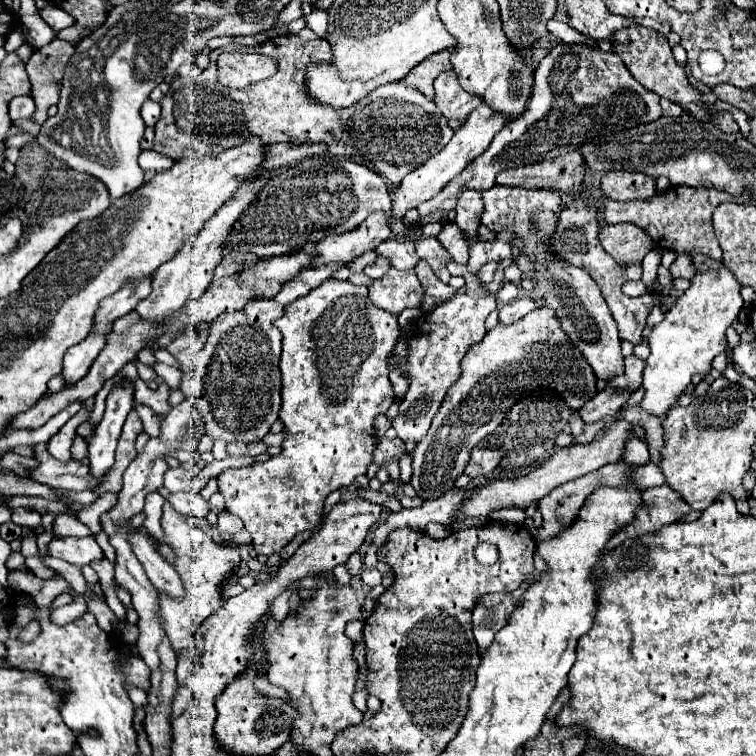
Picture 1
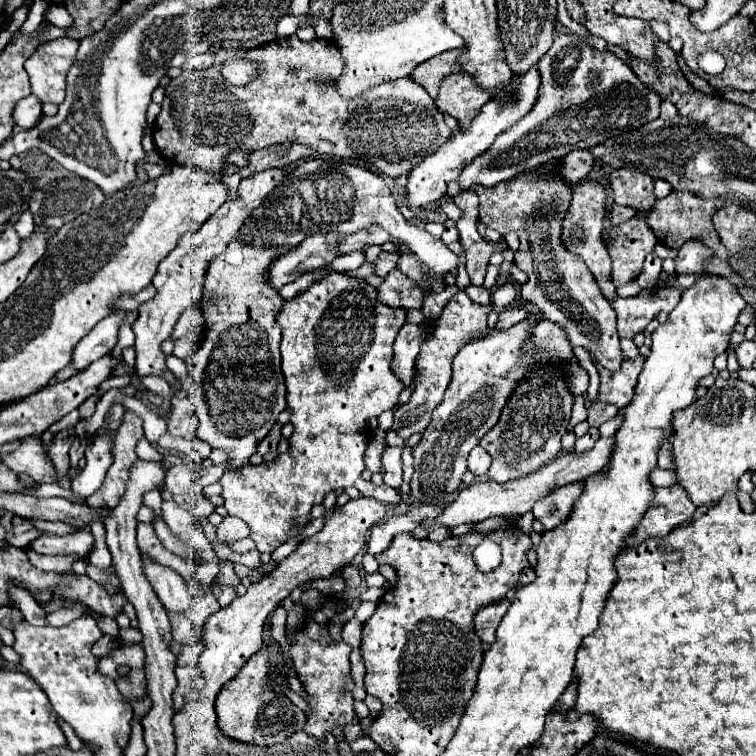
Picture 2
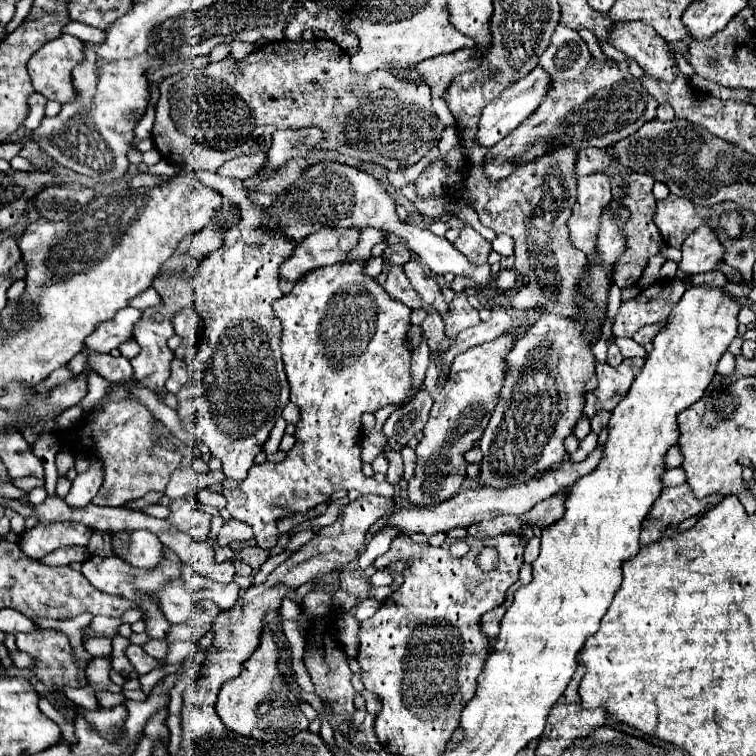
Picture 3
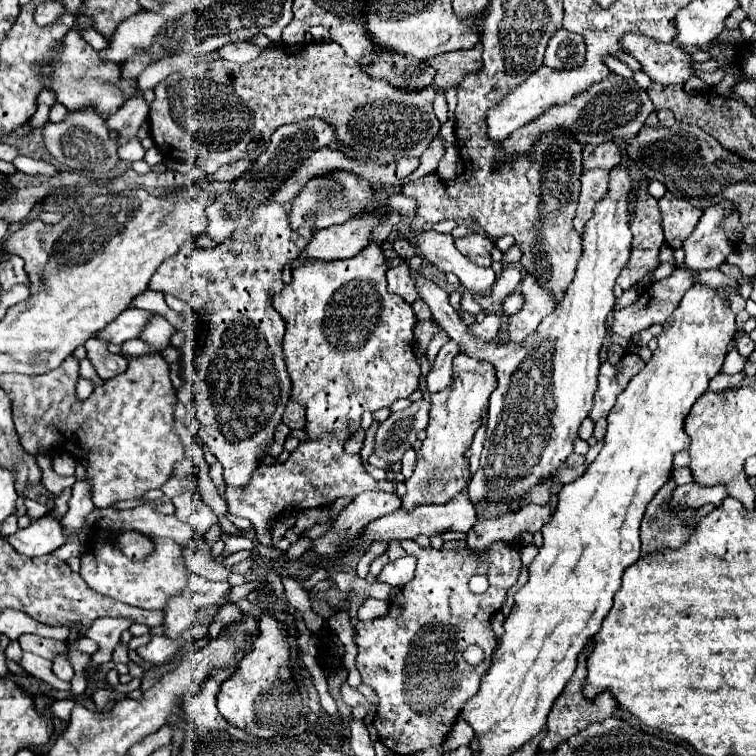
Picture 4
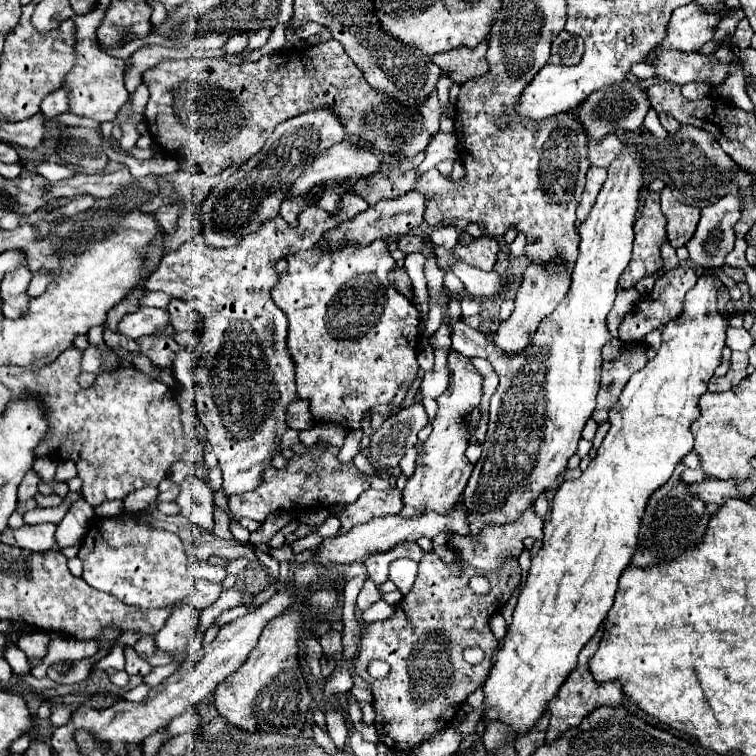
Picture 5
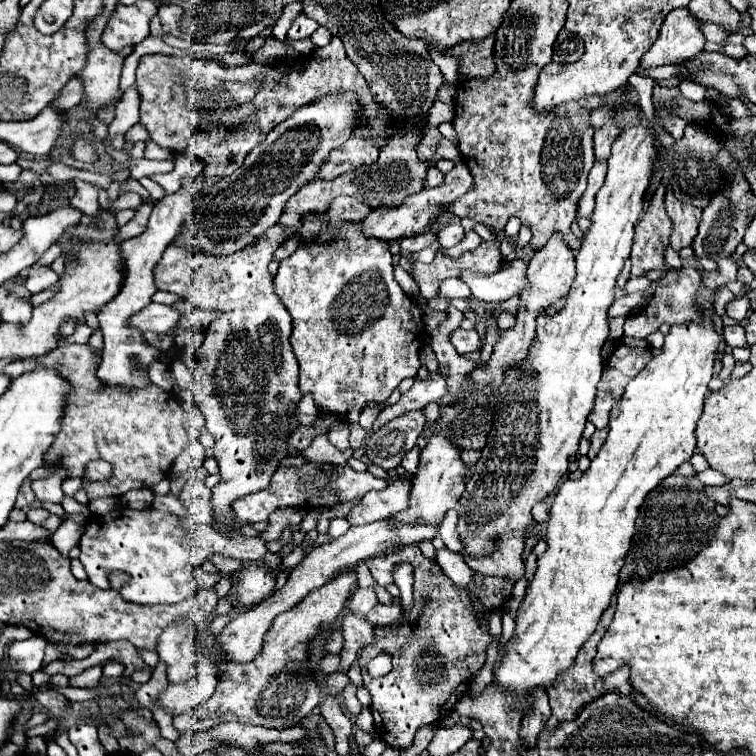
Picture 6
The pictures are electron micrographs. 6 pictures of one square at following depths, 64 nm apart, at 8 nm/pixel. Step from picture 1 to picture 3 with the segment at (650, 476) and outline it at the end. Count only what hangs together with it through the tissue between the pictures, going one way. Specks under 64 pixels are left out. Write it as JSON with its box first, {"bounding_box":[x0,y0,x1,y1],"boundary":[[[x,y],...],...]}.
{"bounding_box":[664,468,686,486],"boundary":[[[672,468],[664,474],[664,486],[680,486],[686,482],[686,474],[682,468]]]}

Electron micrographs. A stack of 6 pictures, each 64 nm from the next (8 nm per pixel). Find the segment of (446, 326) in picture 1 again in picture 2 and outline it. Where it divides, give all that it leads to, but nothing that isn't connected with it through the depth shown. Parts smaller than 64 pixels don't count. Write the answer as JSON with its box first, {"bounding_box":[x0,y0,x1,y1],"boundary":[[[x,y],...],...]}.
{"bounding_box":[392,284,492,440],"boundary":[[[470,284],[465,292],[456,292],[452,296],[452,300],[444,306],[442,316],[434,322],[432,334],[428,334],[426,342],[420,346],[420,354],[416,358],[416,368],[420,370],[420,378],[416,382],[416,390],[410,398],[410,402],[406,402],[404,406],[400,406],[398,410],[394,410],[394,424],[392,430],[408,440],[414,432],[422,432],[424,426],[428,426],[430,418],[432,418],[432,410],[434,406],[440,402],[440,398],[444,396],[444,390],[448,388],[450,376],[452,376],[452,358],[458,354],[458,350],[464,346],[464,342],[470,338],[472,332],[476,330],[486,330],[486,314],[492,310],[489,305],[491,303],[491,294],[483,287]]]}

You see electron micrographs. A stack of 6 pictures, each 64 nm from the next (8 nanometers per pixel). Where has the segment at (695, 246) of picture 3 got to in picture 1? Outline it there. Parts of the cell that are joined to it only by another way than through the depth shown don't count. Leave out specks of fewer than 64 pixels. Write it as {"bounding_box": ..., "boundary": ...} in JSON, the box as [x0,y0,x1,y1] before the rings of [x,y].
{"bounding_box":[670,252,696,278],"boundary":[[[682,252],[678,254],[678,258],[674,260],[674,264],[670,266],[670,272],[674,278],[684,276],[684,278],[692,278],[696,274],[696,266],[692,264],[692,254],[690,252]]]}

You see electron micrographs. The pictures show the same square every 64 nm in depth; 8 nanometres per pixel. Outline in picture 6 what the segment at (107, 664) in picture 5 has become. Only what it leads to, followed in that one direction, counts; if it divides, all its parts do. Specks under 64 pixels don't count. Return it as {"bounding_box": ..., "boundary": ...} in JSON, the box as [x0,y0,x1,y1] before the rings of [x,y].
{"bounding_box":[70,662,106,688],"boundary":[[[106,662],[90,667],[77,676],[70,678],[70,686],[74,688],[92,688],[99,685],[102,679],[103,667]]]}

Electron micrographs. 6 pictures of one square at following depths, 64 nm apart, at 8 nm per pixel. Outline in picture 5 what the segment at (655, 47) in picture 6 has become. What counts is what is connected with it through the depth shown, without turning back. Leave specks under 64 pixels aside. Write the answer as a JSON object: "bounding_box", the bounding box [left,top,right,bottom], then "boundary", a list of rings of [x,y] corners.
{"bounding_box":[658,2,720,52],"boundary":[[[694,2],[688,6],[680,6],[672,12],[672,18],[666,30],[666,38],[658,44],[658,48],[698,52],[702,44],[712,40],[712,30],[718,22],[720,18],[716,14],[704,12]]]}

